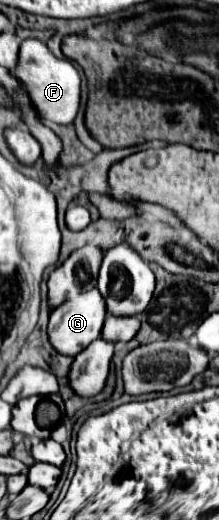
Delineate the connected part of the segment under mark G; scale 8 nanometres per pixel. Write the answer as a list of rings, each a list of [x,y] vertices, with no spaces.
[[[94,287],[92,291],[82,293],[76,299],[68,299],[68,303],[62,303],[50,313],[50,325],[48,325],[48,337],[56,351],[64,355],[78,355],[84,347],[88,347],[102,331],[106,307],[100,291]]]

